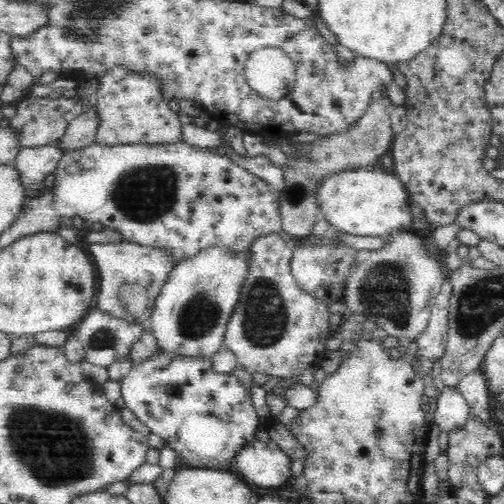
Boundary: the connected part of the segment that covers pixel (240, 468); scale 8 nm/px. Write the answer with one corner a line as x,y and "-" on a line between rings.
254,441
234,459
234,471
253,488
285,488
294,479
292,459
274,441

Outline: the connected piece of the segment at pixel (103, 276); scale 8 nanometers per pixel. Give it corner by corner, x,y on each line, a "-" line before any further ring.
123,240
122,242
114,242
114,244
88,244
88,252
92,254
94,263
97,267
98,276
100,277
100,288
96,294
96,308
102,312
106,312
119,318
126,320
126,304
118,304
120,300
120,286
124,290
124,286
132,286
134,288
144,288
148,302
146,308
140,312
144,316
134,316
136,320
142,318
149,319
155,305
155,298
159,295
162,286
167,282
169,275
177,265
174,255
166,248
160,246
142,246
134,242

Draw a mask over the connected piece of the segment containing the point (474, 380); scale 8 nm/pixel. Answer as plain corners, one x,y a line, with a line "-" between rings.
473,369
472,372
460,378
456,387
468,401
472,414
476,414
482,421
493,421
491,412
488,410
492,396
486,375
482,370

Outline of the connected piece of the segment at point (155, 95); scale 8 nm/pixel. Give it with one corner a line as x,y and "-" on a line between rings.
124,69
110,70
97,86
95,143
106,146
124,144
176,144
184,141
178,113
161,99
157,80
137,76

